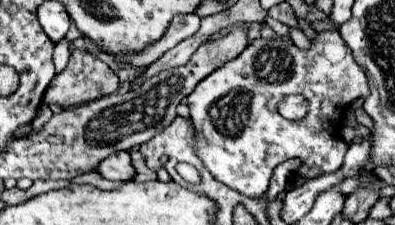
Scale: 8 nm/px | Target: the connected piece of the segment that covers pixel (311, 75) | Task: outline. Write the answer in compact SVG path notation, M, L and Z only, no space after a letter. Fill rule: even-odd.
M319 32L319 38L313 42L309 52L279 40L271 42L257 38L235 60L203 78L187 96L187 106L191 108L191 120L199 140L197 154L203 164L219 182L243 192L245 196L257 198L267 190L275 166L283 160L301 158L305 168L313 170L313 178L339 170L347 152L347 142L339 142L335 136L337 124L341 122L341 114L347 106L361 96L369 96L369 82L361 66L355 62L349 46L343 42L339 32ZM291 94L301 94L307 100L309 112L301 120L287 120L277 110L277 104Z

